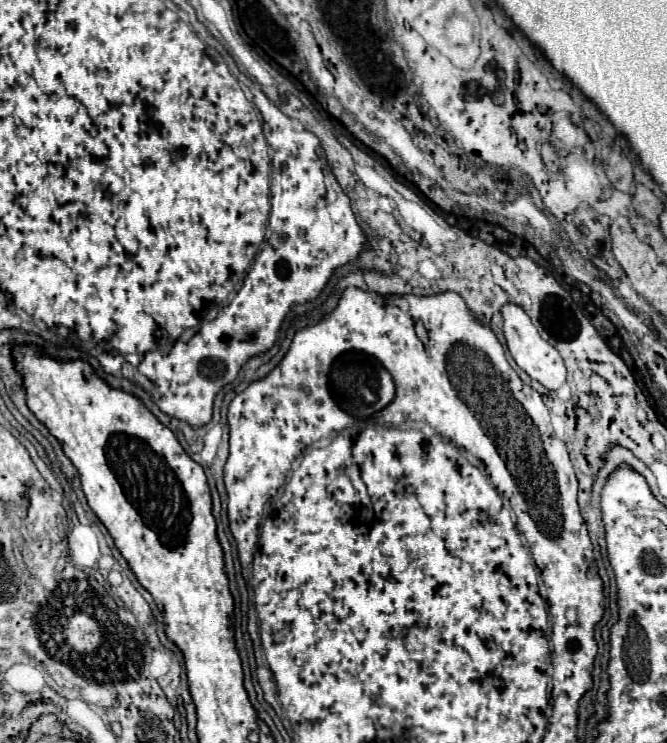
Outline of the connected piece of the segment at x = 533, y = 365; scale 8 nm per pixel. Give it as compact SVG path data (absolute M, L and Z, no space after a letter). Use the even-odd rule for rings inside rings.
M507 302L503 304L501 308L501 316L503 316L503 334L505 334L505 342L507 342L507 348L511 352L511 356L515 358L515 362L537 382L541 382L545 388L551 388L551 390L557 390L559 386L565 384L565 366L563 366L563 360L559 356L559 352L547 344L537 328L533 326L531 318L527 316L527 312L513 304L513 302Z

